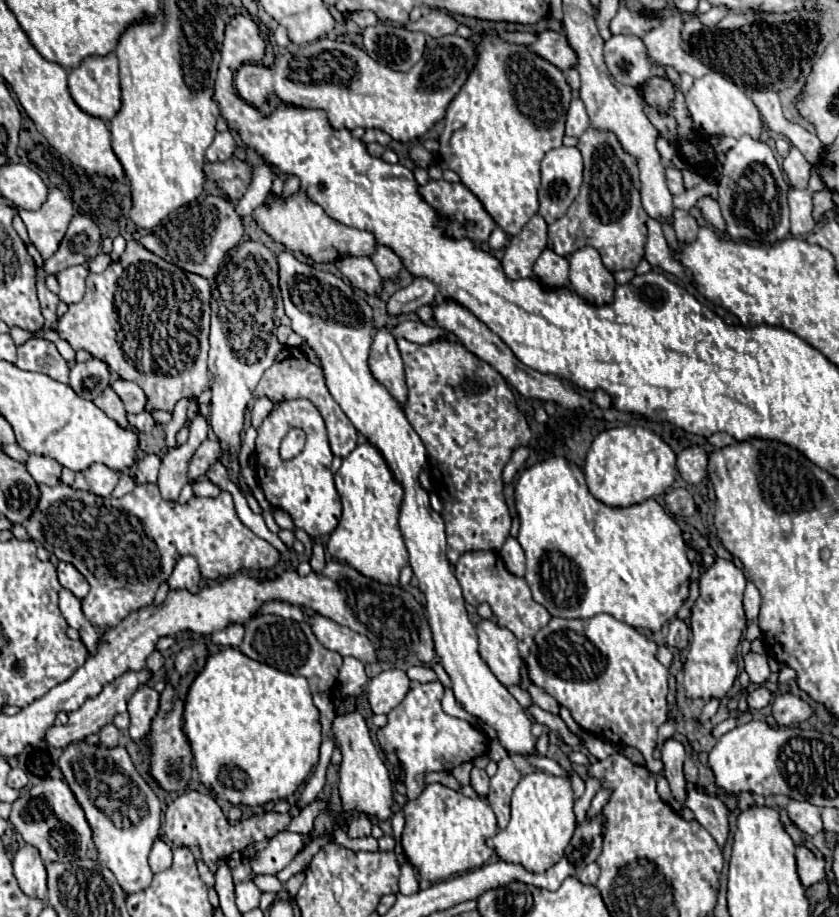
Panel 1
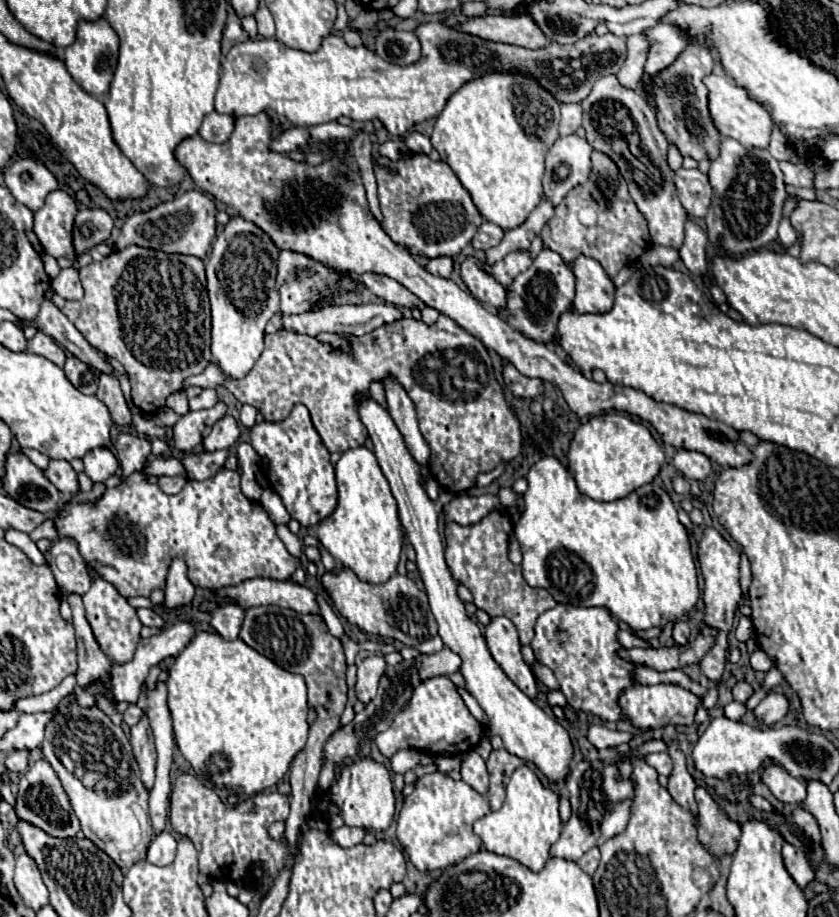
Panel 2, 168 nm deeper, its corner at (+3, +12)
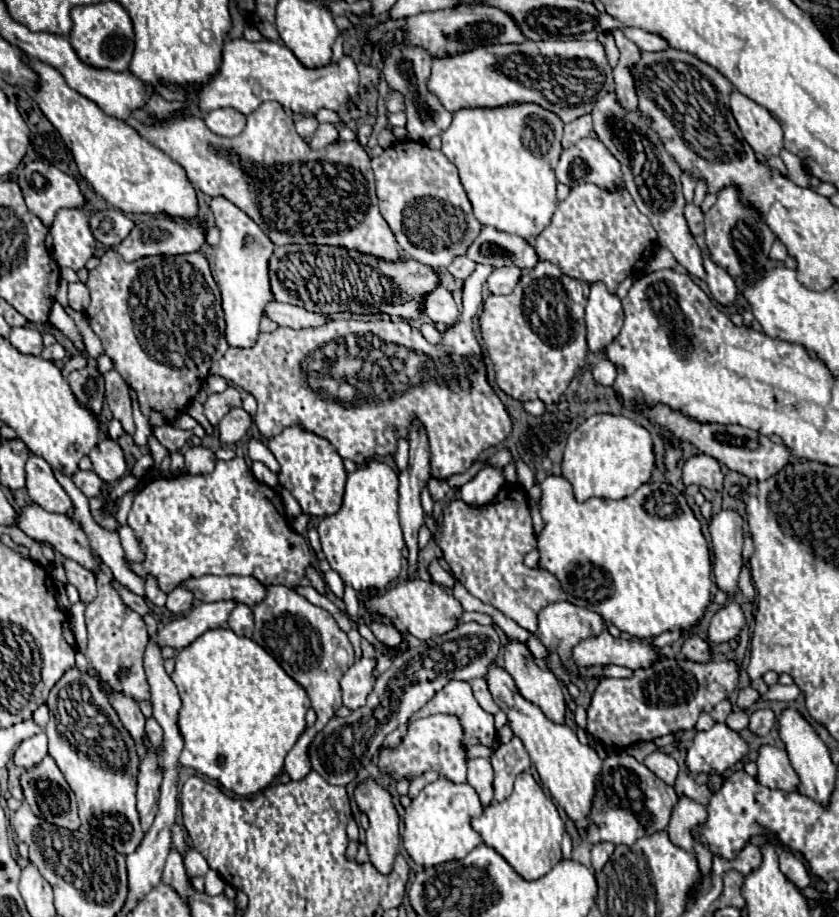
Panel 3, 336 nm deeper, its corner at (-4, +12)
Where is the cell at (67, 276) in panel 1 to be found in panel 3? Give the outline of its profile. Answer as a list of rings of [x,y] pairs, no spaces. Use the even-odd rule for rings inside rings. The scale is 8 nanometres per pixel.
[[[72,282],[68,284],[68,302],[74,310],[86,310],[86,306],[90,304],[90,292],[86,288],[84,282]]]

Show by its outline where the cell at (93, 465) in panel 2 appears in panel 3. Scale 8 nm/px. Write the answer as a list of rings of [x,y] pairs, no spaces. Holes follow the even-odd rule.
[[[104,436],[92,450],[90,450],[90,460],[94,464],[94,472],[104,480],[104,482],[118,482],[126,474],[126,460],[122,454],[122,448],[118,442],[110,440]]]

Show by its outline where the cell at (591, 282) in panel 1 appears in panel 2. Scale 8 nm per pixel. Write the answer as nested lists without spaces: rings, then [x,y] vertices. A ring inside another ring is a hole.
[[[579,256],[573,264],[573,274],[577,278],[573,306],[579,314],[605,314],[613,308],[615,286],[599,262],[587,256]]]

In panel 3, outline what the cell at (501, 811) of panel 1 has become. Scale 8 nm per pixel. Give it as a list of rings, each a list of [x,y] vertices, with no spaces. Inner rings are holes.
[[[516,736],[508,744],[500,744],[500,748],[492,754],[494,800],[496,802],[502,802],[512,794],[512,786],[514,786],[516,776],[522,770],[528,770],[530,764],[532,764],[530,756]]]

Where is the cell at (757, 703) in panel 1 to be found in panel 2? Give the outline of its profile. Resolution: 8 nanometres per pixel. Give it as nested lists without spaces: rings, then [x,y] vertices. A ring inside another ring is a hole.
[[[737,682],[737,684],[733,686],[733,698],[735,698],[737,702],[747,702],[751,694],[753,694],[753,688],[751,688],[747,682]]]

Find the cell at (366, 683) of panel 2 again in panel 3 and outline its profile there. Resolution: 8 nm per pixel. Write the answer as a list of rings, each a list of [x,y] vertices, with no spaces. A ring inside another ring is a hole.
[[[360,658],[344,674],[340,686],[344,694],[344,706],[348,706],[350,710],[358,710],[366,704],[366,698],[372,692],[376,682],[376,678],[372,676],[374,666],[376,666],[374,658]]]

